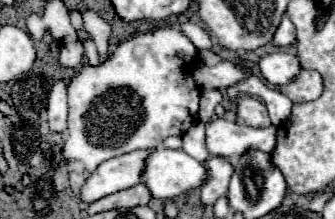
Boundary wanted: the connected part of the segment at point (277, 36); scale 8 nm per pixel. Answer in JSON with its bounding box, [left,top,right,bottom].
[272,16,296,48]

